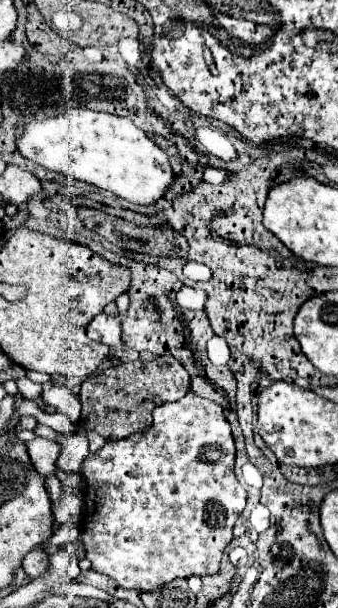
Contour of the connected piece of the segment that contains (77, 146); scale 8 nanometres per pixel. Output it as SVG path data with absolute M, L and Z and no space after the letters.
M83 107L69 109L63 115L43 121L31 121L17 139L17 149L23 157L51 171L97 185L141 205L159 201L173 181L167 155L129 119L107 111L91 111Z

